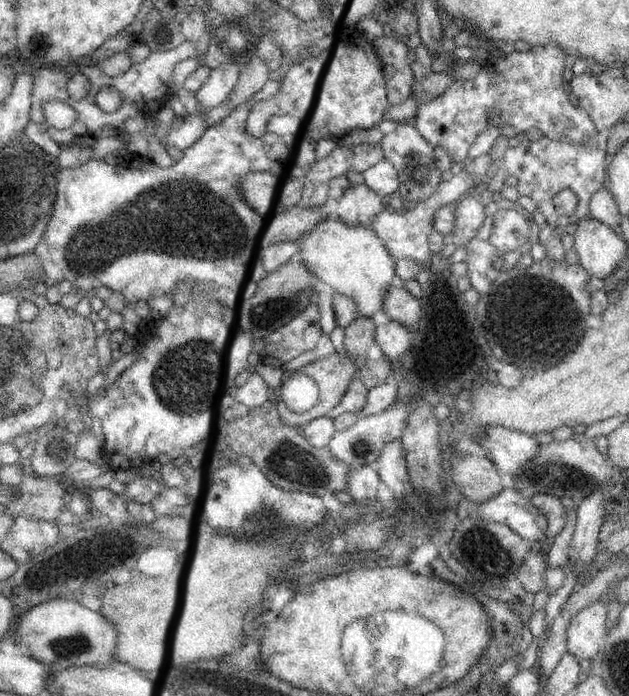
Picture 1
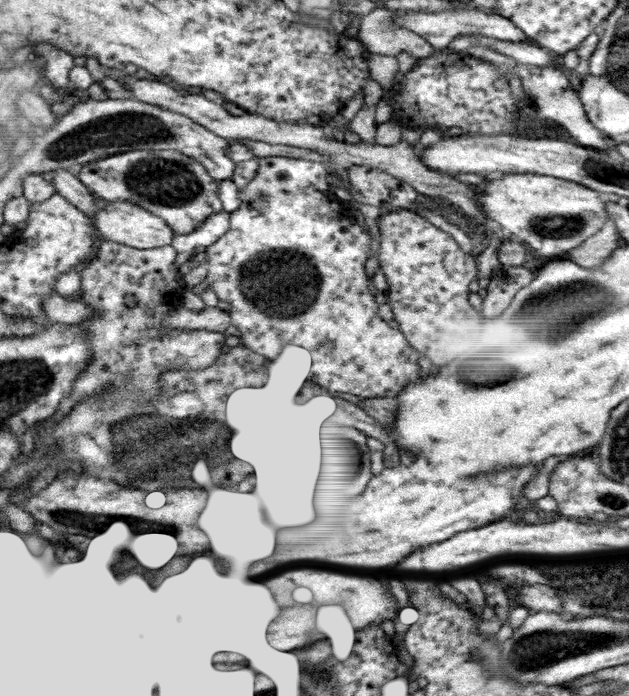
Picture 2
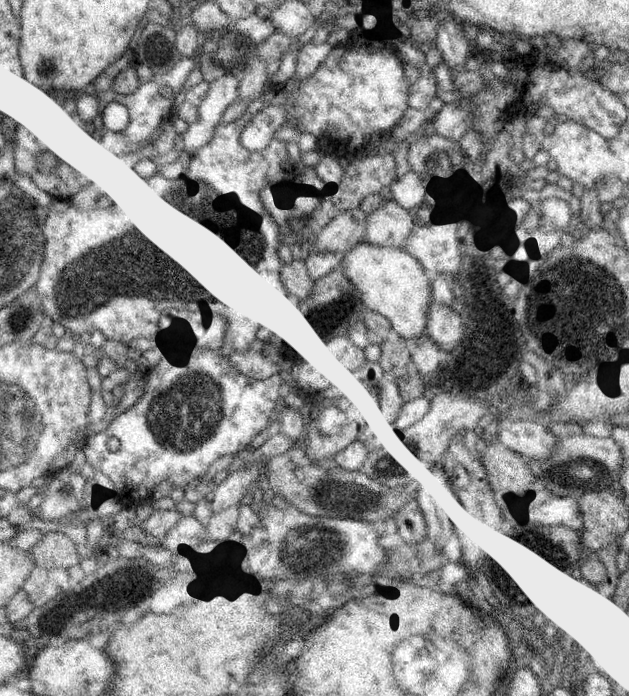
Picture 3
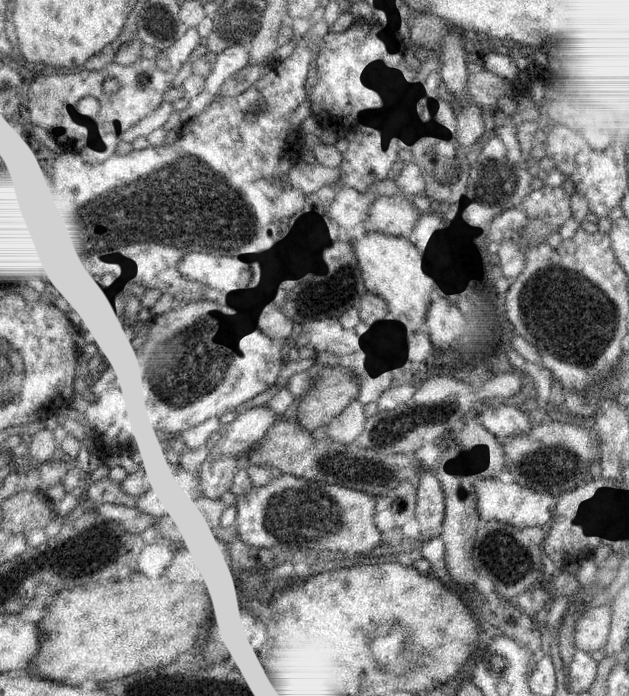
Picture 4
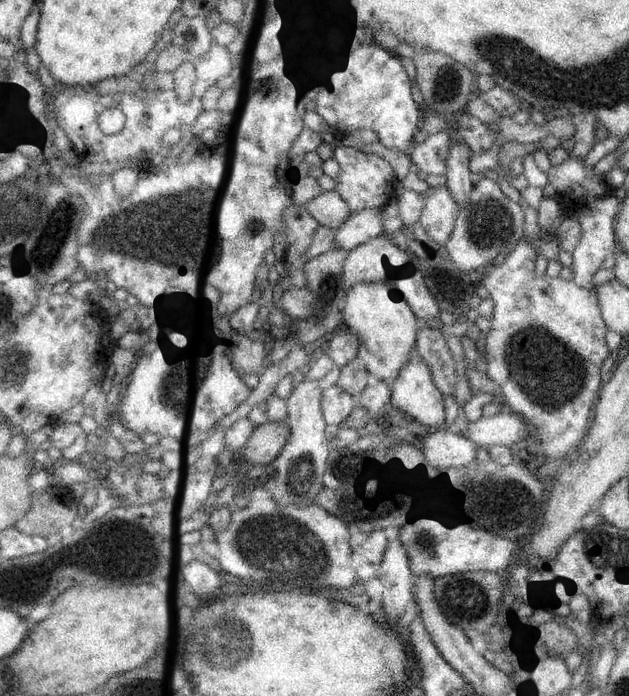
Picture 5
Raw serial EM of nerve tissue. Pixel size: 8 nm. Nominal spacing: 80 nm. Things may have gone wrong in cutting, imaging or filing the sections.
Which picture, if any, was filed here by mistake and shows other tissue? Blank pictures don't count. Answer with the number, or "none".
2

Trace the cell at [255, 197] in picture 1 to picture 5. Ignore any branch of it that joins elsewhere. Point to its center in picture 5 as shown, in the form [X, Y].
[330, 209]

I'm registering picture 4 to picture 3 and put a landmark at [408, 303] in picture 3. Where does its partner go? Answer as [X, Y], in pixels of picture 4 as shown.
[405, 284]

